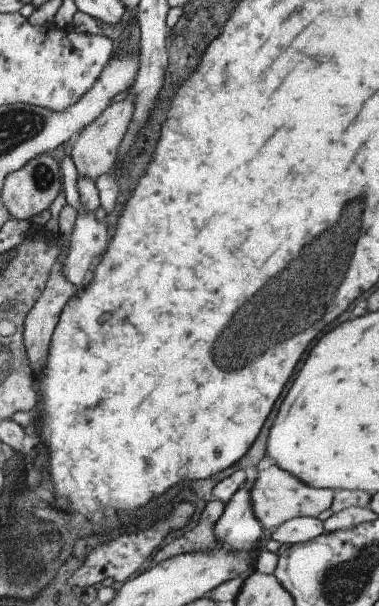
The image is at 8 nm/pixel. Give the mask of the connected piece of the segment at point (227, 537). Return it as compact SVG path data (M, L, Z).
M246 480L225 504L222 516L215 524L215 535L225 548L257 552L257 542L262 538L264 528L252 508L251 488L254 483L255 480Z

